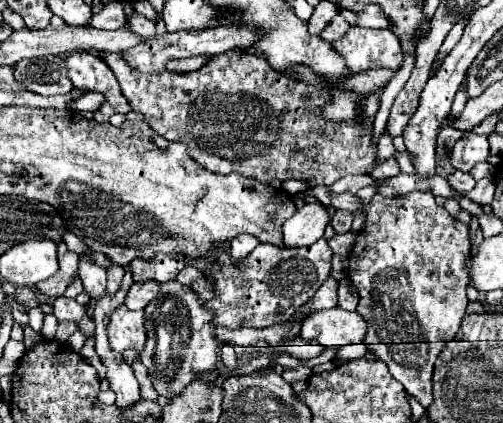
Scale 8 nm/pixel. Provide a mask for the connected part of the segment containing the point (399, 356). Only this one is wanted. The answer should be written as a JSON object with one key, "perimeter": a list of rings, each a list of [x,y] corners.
{"perimeter":[[[411,192],[397,198],[383,198],[375,194],[371,204],[365,206],[365,214],[367,222],[359,234],[361,240],[355,240],[355,246],[349,252],[347,270],[349,280],[359,290],[357,312],[367,320],[367,334],[363,342],[367,346],[381,342],[387,344],[385,348],[375,348],[373,352],[389,366],[393,378],[399,380],[409,394],[413,394],[423,406],[429,406],[433,400],[433,364],[443,346],[457,334],[469,304],[465,296],[465,288],[469,284],[465,260],[471,252],[469,226],[453,220],[443,206],[435,204],[431,194],[423,192]]]}

